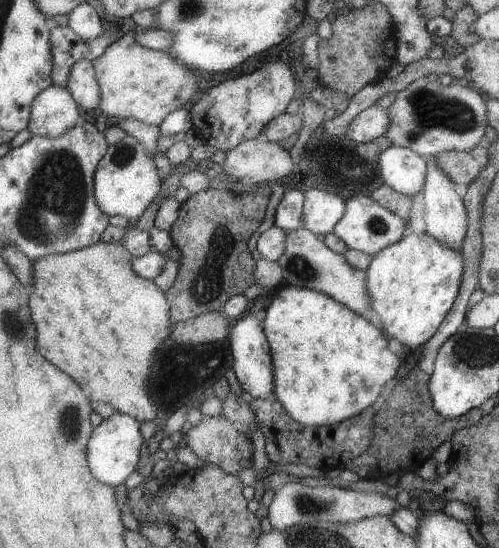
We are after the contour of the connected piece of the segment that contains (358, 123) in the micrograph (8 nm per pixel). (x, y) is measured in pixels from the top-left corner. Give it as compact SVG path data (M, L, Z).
M372 105L351 122L346 136L349 136L353 142L366 143L384 135L389 122L387 109L380 105Z

